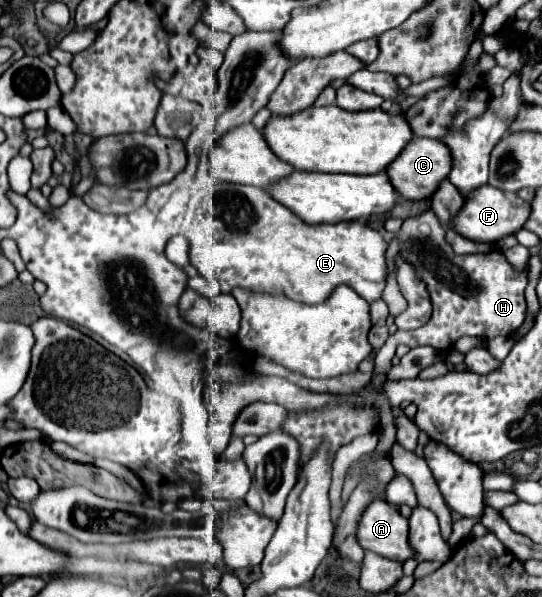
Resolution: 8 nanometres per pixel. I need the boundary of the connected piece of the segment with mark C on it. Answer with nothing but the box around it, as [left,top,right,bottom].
[386,136,452,200]

